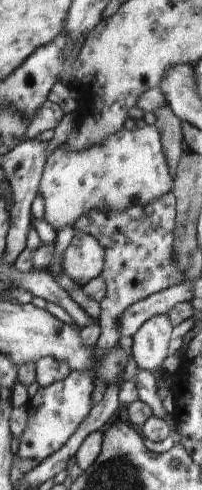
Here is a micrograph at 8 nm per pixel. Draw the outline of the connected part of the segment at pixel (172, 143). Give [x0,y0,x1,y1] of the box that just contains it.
[155,105,184,175]

